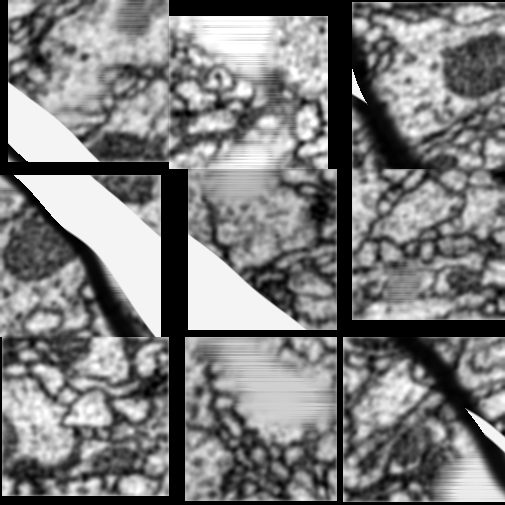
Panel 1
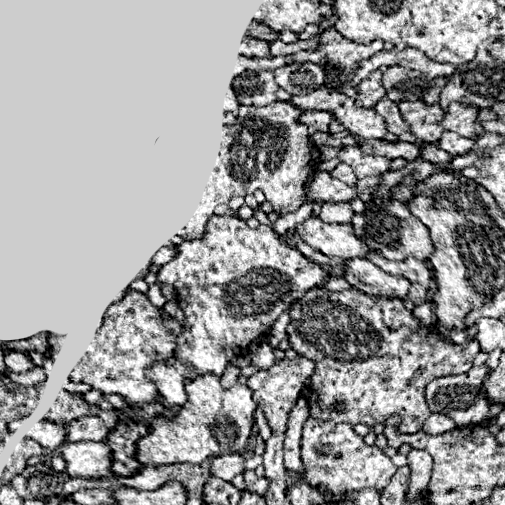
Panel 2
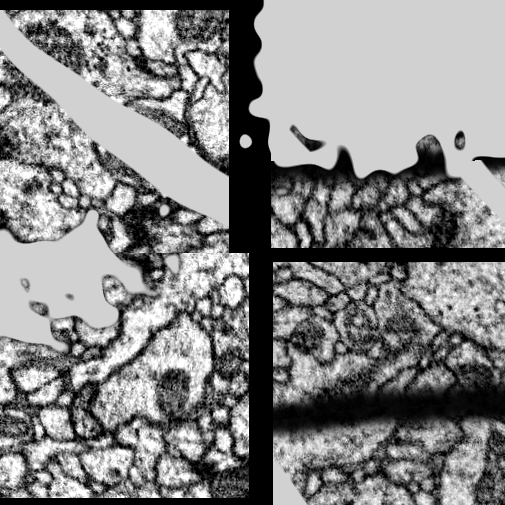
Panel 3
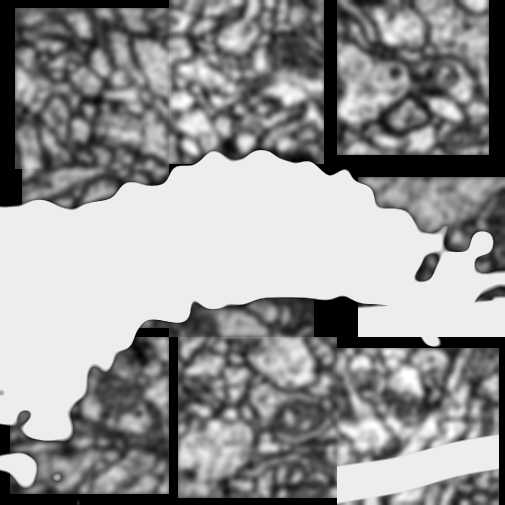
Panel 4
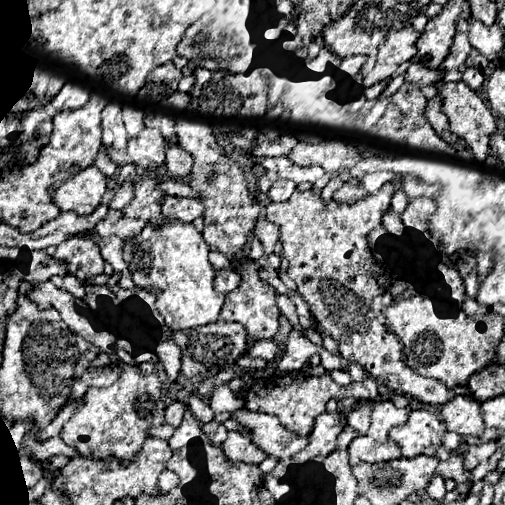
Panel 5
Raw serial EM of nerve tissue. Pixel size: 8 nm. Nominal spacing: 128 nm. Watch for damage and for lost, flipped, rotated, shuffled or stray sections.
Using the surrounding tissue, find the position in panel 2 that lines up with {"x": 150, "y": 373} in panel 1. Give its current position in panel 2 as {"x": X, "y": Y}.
{"x": 428, "y": 313}

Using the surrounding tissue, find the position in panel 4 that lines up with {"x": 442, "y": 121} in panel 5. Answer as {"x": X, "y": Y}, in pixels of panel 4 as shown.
{"x": 74, "y": 17}

